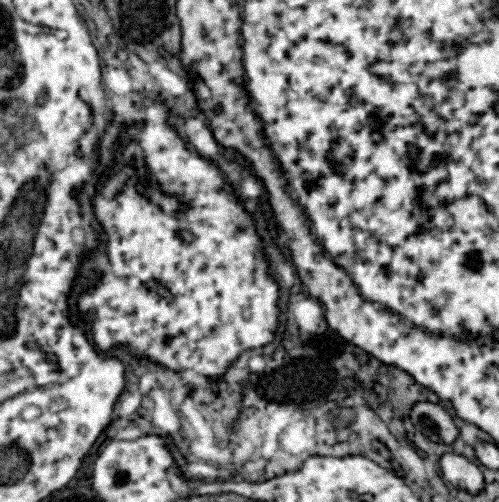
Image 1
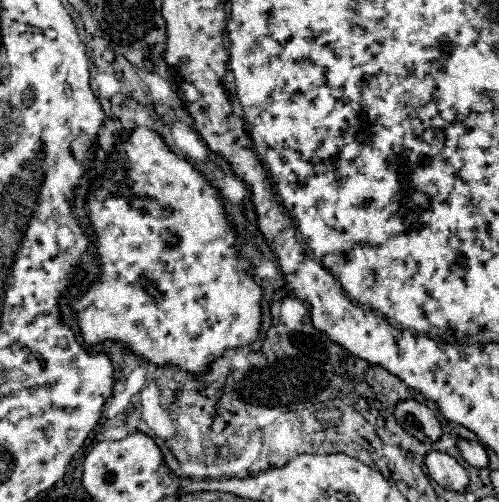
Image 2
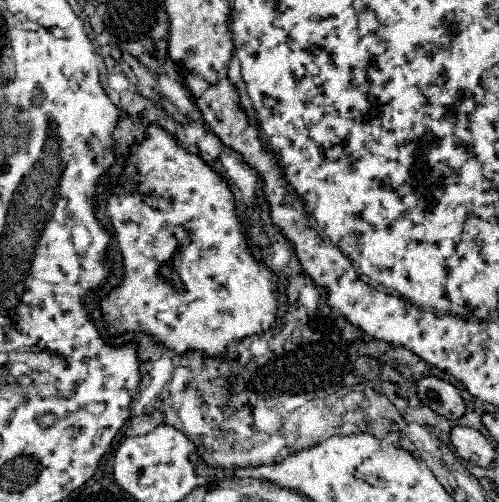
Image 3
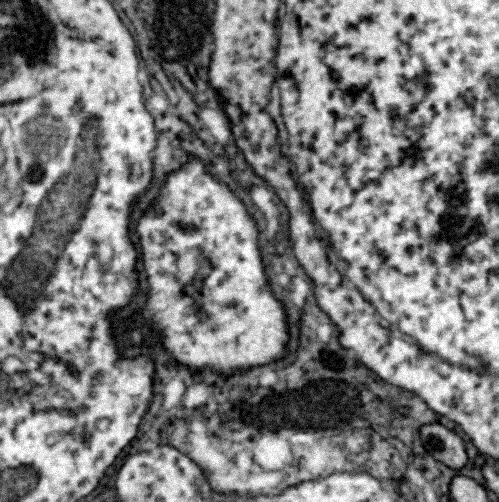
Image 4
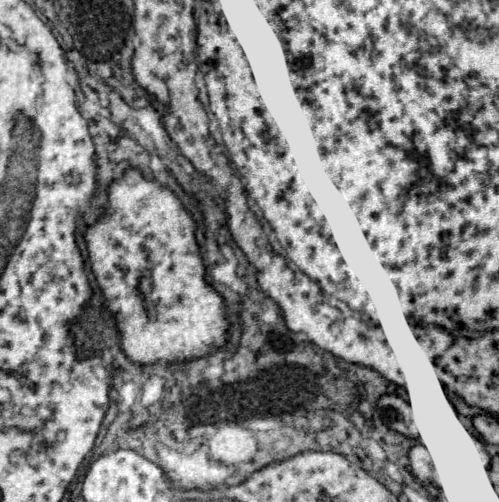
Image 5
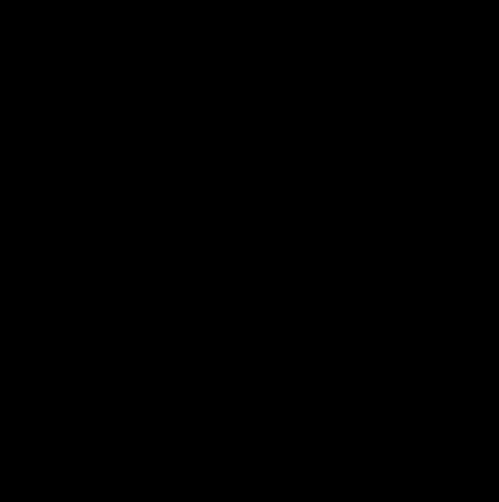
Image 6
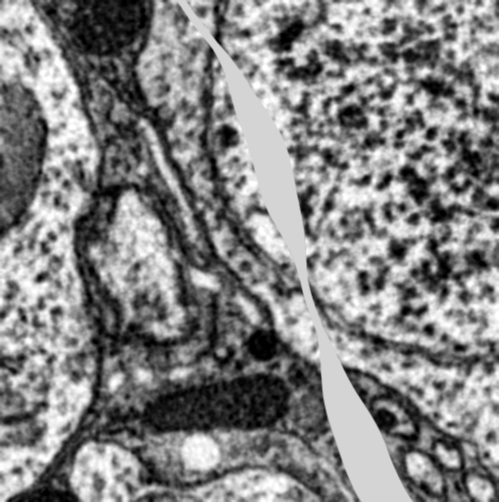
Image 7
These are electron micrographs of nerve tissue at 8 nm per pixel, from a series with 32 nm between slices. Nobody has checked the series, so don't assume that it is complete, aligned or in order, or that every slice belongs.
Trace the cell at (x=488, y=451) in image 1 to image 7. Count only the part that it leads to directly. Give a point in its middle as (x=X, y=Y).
(x=449, y=457)

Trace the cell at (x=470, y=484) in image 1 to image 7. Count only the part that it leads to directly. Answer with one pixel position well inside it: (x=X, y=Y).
(x=422, y=470)

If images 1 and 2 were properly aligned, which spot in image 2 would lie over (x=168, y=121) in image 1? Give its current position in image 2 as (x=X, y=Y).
(x=155, y=122)

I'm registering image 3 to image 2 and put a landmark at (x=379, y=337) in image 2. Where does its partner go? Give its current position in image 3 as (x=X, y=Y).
(x=401, y=318)

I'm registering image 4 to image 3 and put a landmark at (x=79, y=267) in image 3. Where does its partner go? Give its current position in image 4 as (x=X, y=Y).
(x=101, y=281)

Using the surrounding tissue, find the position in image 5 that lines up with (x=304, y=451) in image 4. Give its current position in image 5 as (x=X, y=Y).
(x=266, y=438)

